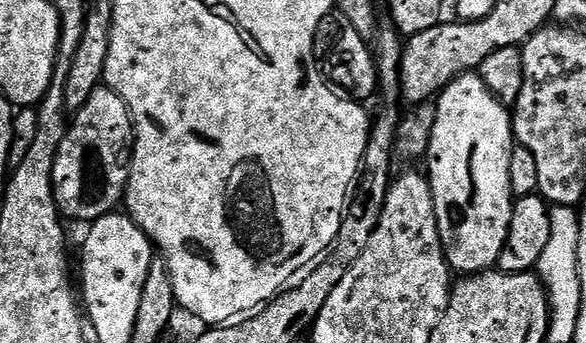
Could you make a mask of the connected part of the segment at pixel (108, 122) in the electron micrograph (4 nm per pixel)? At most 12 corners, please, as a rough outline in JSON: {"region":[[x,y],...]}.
{"region":[[99,87],[53,156],[62,218],[92,223],[125,200],[133,120]]}

